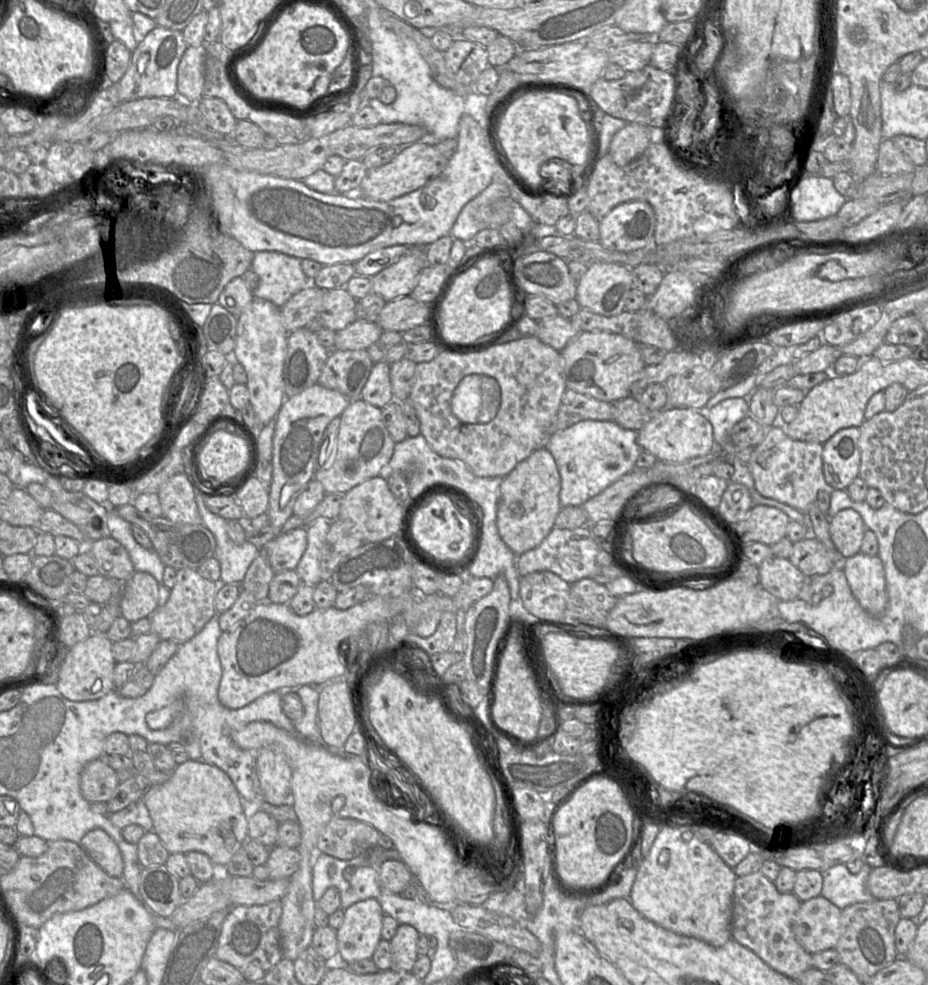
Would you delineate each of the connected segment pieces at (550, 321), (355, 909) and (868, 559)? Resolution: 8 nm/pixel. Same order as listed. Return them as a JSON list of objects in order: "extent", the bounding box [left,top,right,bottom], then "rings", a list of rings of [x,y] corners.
[{"extent":[536,314,580,351],"rings":[[[559,314],[536,321],[536,337],[557,351],[563,350],[567,343],[580,333],[570,319]]]},{"extent":[336,898,384,961],"rings":[[[375,898],[358,901],[344,910],[343,921],[336,929],[336,961],[371,959],[381,938],[384,913]]]},{"extent":[843,553,888,616],"rings":[[[858,553],[846,559],[843,569],[848,585],[861,607],[872,616],[882,616],[888,594],[881,559]]]}]

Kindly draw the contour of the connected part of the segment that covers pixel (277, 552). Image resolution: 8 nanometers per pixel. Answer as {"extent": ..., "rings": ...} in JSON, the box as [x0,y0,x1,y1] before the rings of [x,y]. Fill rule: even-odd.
{"extent":[270,528,308,572],"rings":[[[306,528],[281,533],[270,542],[270,564],[275,572],[295,570],[308,546]]]}

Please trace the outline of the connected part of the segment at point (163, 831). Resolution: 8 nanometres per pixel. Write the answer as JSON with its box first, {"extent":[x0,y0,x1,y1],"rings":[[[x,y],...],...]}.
{"extent":[142,760,248,871],"rings":[[[202,760],[178,764],[169,778],[157,785],[151,785],[142,797],[153,821],[153,831],[158,835],[169,853],[198,851],[206,854],[212,863],[222,871],[232,856],[248,840],[248,819],[245,817],[241,797],[230,777],[220,768]]]}

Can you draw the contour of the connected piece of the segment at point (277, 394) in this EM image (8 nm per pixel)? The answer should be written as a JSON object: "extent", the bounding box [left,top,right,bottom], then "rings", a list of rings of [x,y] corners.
{"extent":[231,297,288,425],"rings":[[[253,297],[244,311],[237,317],[236,344],[231,355],[235,363],[240,363],[247,375],[246,387],[249,403],[262,425],[268,424],[279,412],[285,396],[284,363],[288,344],[288,330],[283,324],[281,308],[269,300]]]}

